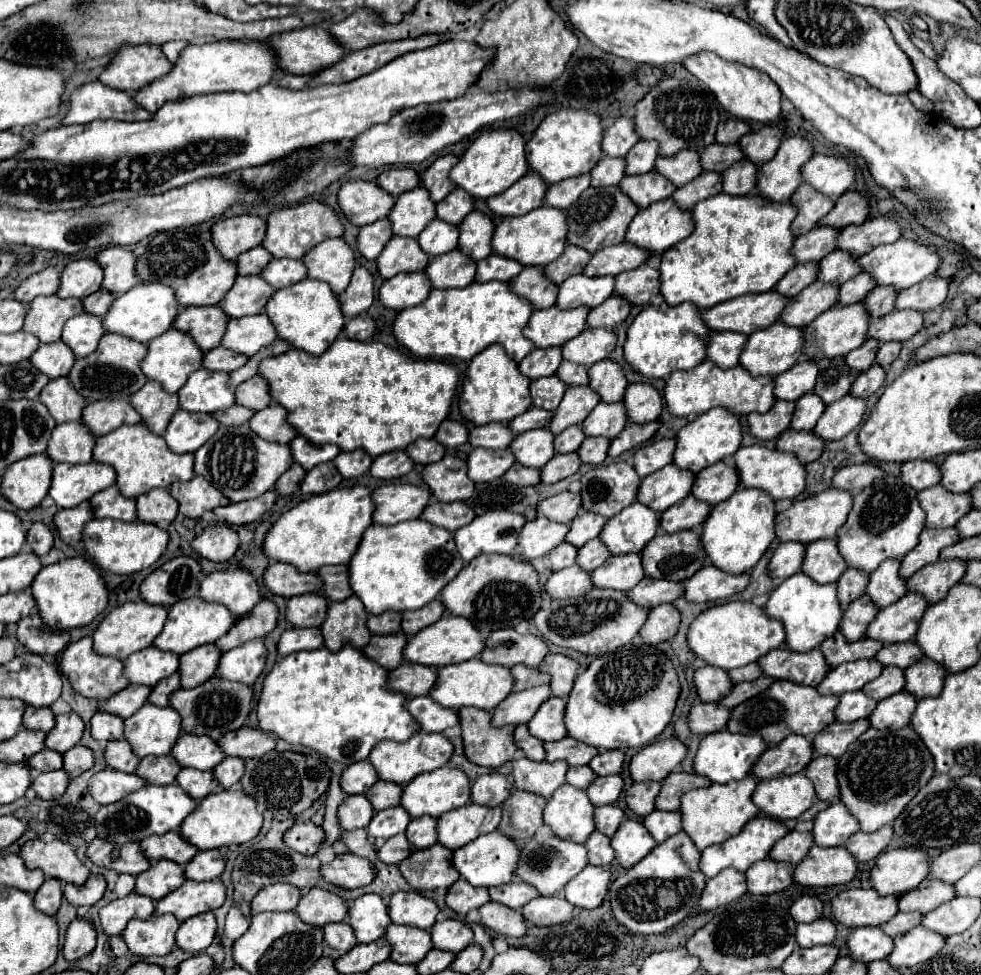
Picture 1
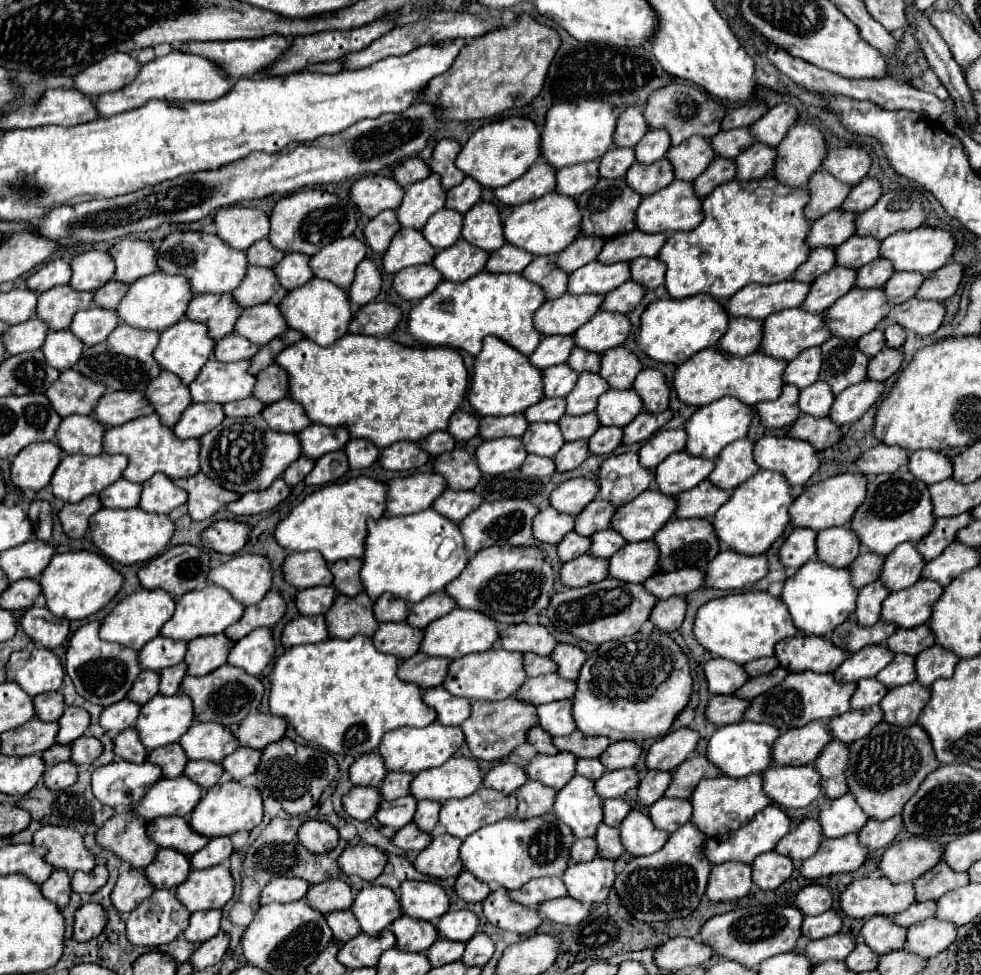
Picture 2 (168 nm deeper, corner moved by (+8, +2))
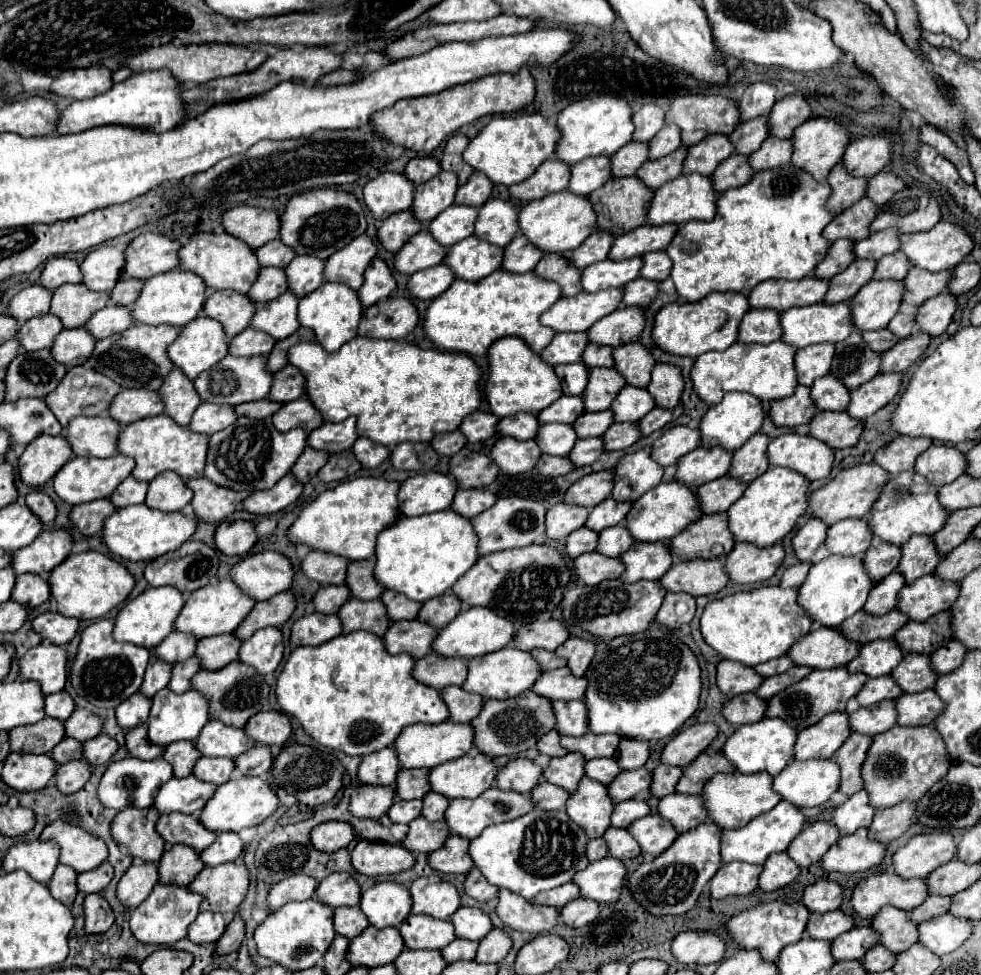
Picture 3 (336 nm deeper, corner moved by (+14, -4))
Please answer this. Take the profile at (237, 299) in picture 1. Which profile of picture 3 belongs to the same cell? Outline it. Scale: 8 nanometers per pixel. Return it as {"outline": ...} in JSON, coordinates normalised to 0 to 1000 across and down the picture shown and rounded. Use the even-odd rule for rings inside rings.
{"outline":[[[268,274],[264,278],[264,284],[262,288],[258,290],[258,294],[254,296],[254,305],[260,309],[260,311],[272,311],[272,309],[278,309],[280,305],[288,303],[291,298],[295,296],[295,290],[293,290],[293,284],[291,284],[291,278],[288,276],[282,276],[282,274]]]}

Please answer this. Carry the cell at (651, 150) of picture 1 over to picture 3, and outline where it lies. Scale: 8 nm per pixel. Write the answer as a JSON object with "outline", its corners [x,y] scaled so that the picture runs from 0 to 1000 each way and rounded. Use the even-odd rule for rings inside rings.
{"outline":[[[682,126],[678,128],[678,132],[674,132],[674,136],[670,136],[670,141],[666,141],[666,145],[662,145],[662,163],[678,161],[686,157],[692,149],[694,149],[694,132]]]}

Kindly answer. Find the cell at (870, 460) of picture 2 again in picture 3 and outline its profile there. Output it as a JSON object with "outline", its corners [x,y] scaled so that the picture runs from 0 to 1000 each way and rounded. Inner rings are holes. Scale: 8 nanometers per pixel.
{"outline":[[[914,448],[908,454],[904,454],[902,458],[898,458],[892,465],[892,475],[898,477],[902,483],[906,483],[908,487],[918,485],[918,483],[929,483],[933,479],[935,469],[945,463],[951,454],[947,452],[947,448]]]}

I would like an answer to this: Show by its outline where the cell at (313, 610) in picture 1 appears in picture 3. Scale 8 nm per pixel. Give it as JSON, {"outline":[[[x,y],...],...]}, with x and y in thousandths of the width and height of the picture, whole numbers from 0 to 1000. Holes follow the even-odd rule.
{"outline":[[[352,598],[350,600],[335,600],[335,602],[325,604],[325,608],[319,612],[319,621],[321,621],[321,627],[337,631],[337,629],[344,629],[356,612],[358,612],[358,608]]]}

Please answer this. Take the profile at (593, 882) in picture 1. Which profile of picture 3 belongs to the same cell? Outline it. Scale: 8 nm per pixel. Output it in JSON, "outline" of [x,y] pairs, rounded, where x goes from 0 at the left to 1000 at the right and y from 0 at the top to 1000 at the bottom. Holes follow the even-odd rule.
{"outline":[[[617,879],[613,883],[604,883],[596,893],[588,895],[584,904],[590,908],[592,918],[611,926],[625,926],[633,918],[637,887],[627,879]]]}

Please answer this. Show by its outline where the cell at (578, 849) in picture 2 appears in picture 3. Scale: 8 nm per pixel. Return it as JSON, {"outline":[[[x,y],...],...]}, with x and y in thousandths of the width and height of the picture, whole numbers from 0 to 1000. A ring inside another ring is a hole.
{"outline":[[[602,861],[598,867],[598,881],[609,883],[621,877],[621,869],[617,867],[617,861]]]}

